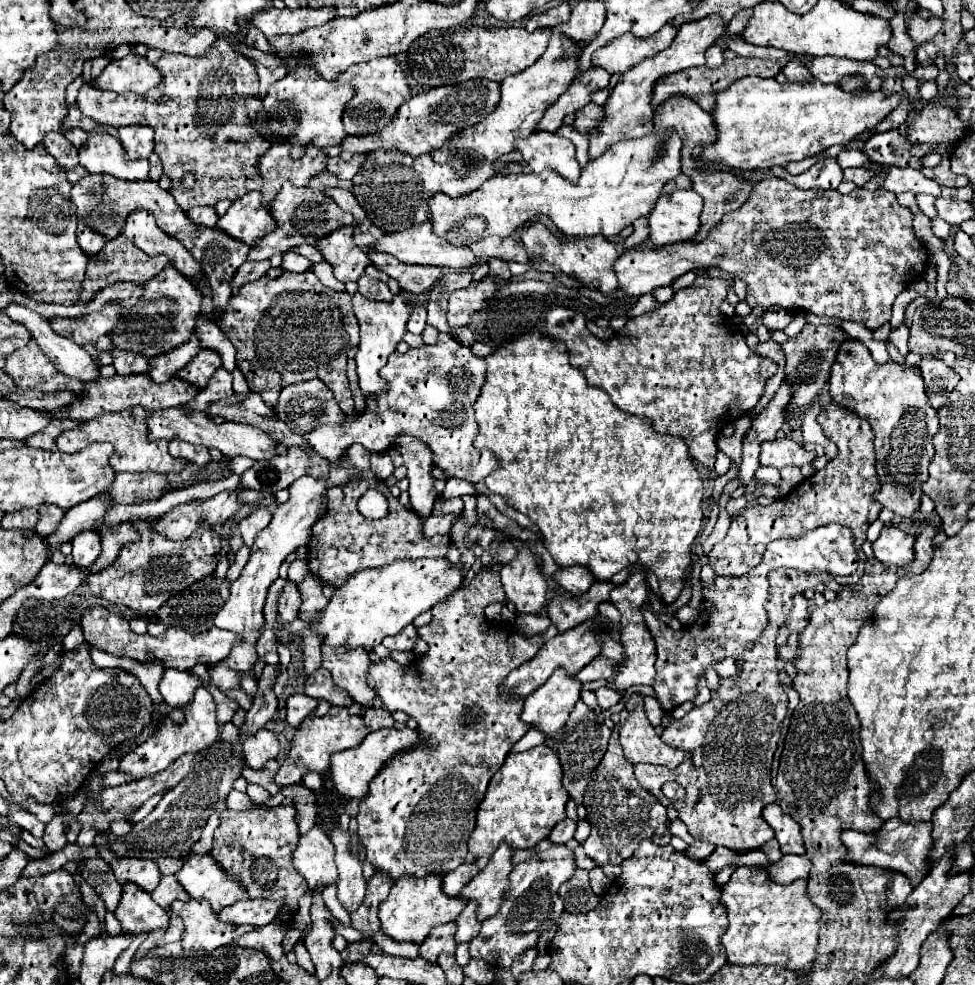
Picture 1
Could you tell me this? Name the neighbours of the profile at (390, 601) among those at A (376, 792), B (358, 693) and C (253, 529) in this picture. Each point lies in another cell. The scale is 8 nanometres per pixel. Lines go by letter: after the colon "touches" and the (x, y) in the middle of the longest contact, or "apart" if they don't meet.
A: touches (448, 598)
B: touches (345, 646)
C: apart

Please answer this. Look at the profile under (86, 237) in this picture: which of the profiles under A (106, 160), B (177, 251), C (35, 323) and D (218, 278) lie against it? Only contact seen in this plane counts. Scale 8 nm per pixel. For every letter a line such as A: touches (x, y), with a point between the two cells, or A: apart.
A: apart
B: apart
C: apart
D: touches (93, 230)

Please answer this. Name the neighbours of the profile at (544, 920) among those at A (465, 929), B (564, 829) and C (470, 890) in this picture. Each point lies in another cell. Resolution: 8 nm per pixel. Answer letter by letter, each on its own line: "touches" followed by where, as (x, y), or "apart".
A: touches (478, 934)
B: touches (561, 843)
C: touches (504, 896)

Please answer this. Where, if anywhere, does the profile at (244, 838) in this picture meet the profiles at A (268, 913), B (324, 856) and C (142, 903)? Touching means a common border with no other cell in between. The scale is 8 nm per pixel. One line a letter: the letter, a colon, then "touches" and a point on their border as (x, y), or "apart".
A: touches (271, 899)
B: touches (295, 867)
C: apart

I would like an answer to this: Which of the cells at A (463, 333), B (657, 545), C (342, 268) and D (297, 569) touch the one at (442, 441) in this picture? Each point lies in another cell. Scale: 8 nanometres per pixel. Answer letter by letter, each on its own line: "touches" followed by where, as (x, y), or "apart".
A: touches (457, 340)
B: touches (478, 426)
C: apart
D: apart

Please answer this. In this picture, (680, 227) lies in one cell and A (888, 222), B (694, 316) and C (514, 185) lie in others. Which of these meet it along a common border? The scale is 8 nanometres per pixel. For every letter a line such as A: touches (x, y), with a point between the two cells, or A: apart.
A: touches (673, 243)
B: apart
C: touches (655, 204)

